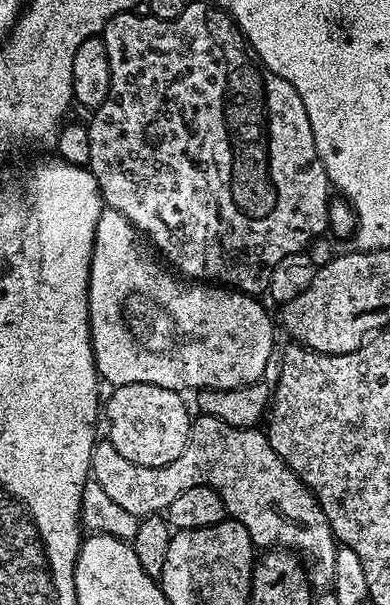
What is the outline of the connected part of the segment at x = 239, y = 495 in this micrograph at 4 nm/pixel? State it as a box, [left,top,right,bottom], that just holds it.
[89,414,339,589]

